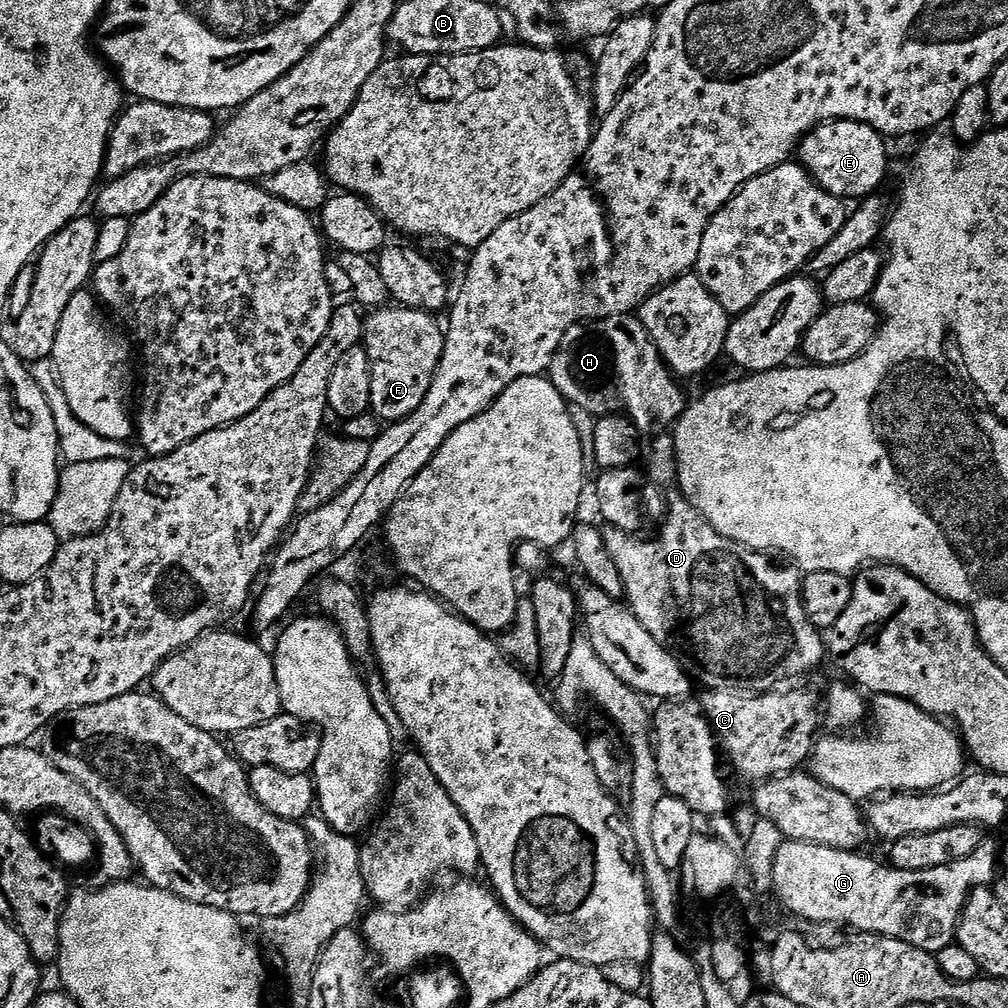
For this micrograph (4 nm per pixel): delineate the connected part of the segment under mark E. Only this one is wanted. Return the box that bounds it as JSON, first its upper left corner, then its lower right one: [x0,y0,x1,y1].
[798,120,888,202]

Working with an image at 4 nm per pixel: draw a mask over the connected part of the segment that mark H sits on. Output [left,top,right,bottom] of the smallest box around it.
[550,314,690,430]

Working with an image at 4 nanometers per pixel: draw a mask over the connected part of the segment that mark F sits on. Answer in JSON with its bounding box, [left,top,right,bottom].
[362,306,445,422]

